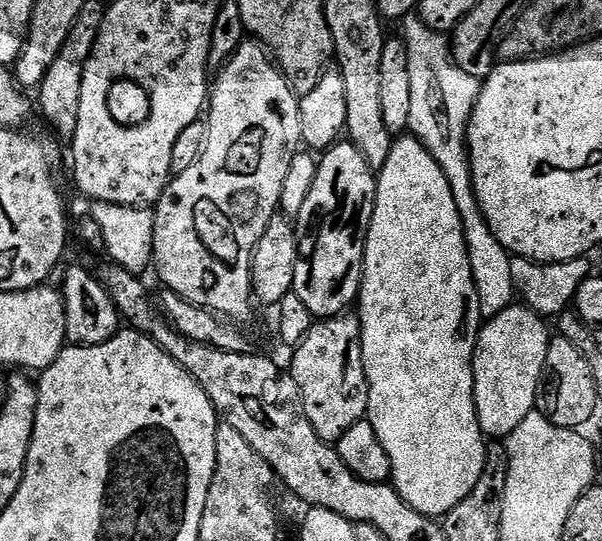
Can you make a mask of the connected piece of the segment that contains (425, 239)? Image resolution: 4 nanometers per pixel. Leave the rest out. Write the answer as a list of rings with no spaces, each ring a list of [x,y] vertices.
[[[411,134],[394,139],[391,154],[387,154],[385,164],[376,173],[377,193],[373,203],[373,217],[369,223],[369,232],[365,235],[365,268],[361,271],[361,295],[359,297],[359,319],[361,321],[361,357],[365,367],[365,377],[369,383],[369,410],[367,419],[375,430],[383,450],[390,462],[389,474],[394,490],[401,495],[403,502],[411,506],[419,514],[430,518],[443,518],[471,490],[475,490],[475,482],[487,470],[485,464],[485,443],[487,437],[479,426],[479,418],[475,410],[473,397],[473,351],[477,348],[477,333],[483,324],[481,307],[475,294],[475,282],[471,274],[471,262],[467,254],[467,242],[463,234],[463,226],[459,218],[459,210],[455,206],[455,196],[451,194],[451,186],[439,170],[439,162],[431,158],[431,154]]]

